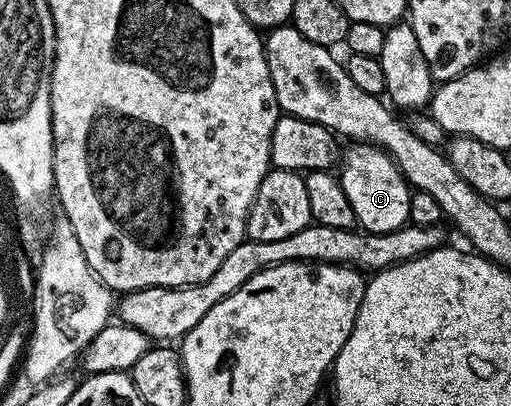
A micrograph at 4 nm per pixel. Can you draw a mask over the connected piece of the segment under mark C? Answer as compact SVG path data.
M352 143L349 146L345 153L343 150L344 166L338 169L338 176L342 191L346 191L346 199L350 199L350 207L354 207L359 228L365 233L389 233L409 224L412 193L392 156L367 143Z

